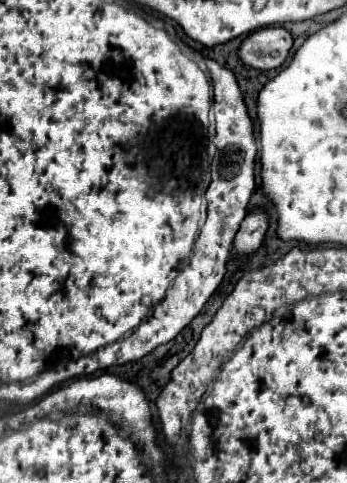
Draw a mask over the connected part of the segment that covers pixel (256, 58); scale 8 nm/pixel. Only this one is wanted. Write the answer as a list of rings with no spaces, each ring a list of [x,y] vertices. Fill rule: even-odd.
[[[264,27],[248,35],[238,51],[244,65],[254,69],[276,69],[288,57],[294,39],[284,27]]]

